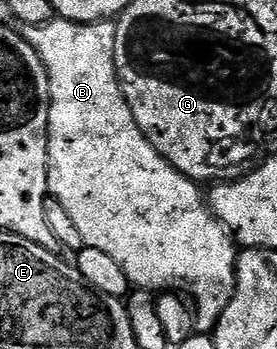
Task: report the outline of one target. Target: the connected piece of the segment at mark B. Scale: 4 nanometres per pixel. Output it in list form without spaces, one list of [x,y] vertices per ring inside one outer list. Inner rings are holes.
[[[53,17],[48,23],[42,25],[23,25],[22,34],[30,45],[42,57],[46,65],[46,73],[50,81],[50,121],[48,122],[48,193],[51,198],[58,200],[66,213],[74,221],[74,225],[82,232],[84,246],[102,249],[109,257],[114,257],[118,265],[126,273],[129,284],[133,288],[151,291],[153,293],[183,293],[190,298],[191,306],[194,308],[196,317],[196,331],[200,333],[215,332],[218,321],[230,305],[230,301],[236,292],[236,256],[238,254],[237,244],[234,242],[229,230],[212,213],[212,208],[200,196],[201,188],[192,180],[188,179],[178,169],[174,169],[165,159],[157,153],[154,145],[146,141],[142,129],[138,129],[138,121],[134,121],[134,113],[126,101],[126,97],[120,88],[120,78],[116,75],[116,58],[114,57],[114,45],[116,44],[116,23],[105,21],[102,23],[75,23],[69,19]]]

